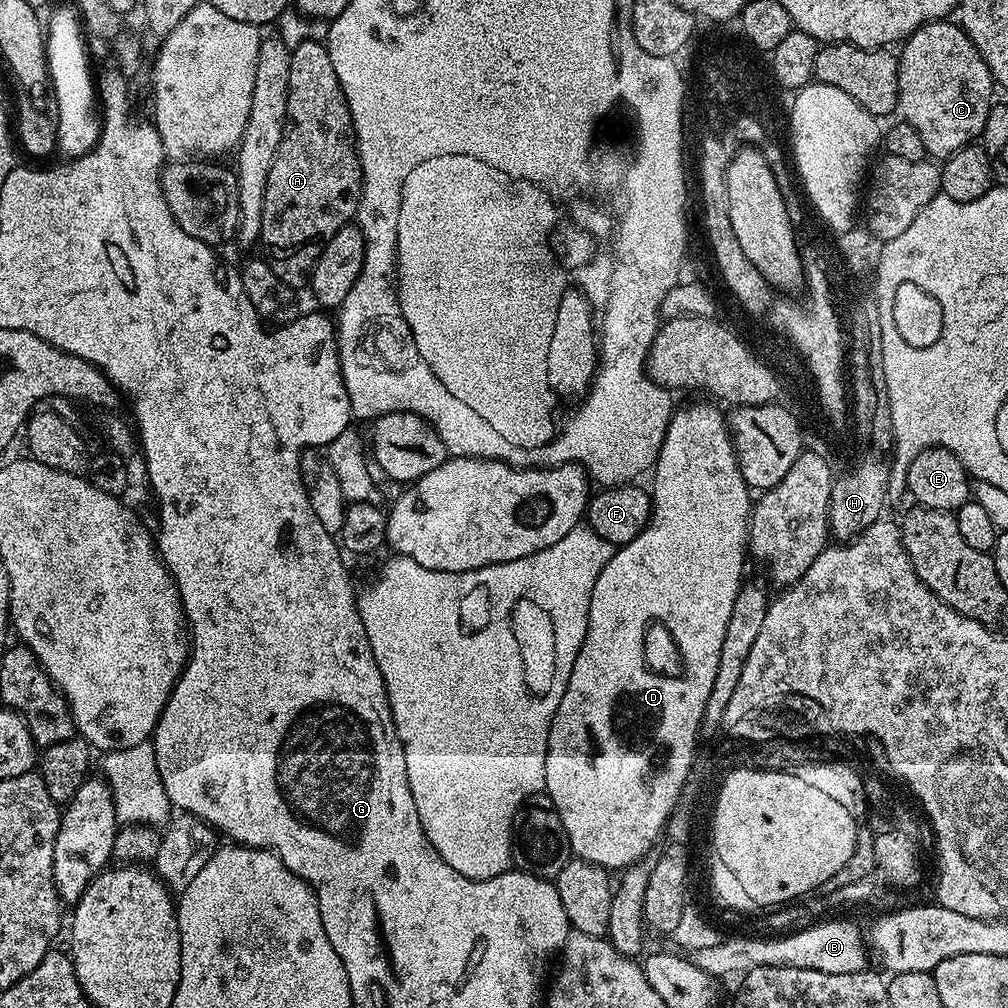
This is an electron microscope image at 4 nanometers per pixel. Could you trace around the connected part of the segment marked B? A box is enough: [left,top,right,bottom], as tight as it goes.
[690,920,869,978]

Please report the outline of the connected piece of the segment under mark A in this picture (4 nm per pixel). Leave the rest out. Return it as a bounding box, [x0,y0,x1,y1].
[259,39,364,286]

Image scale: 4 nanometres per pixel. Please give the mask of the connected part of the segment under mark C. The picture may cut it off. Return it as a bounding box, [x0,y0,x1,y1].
[898,19,994,162]

